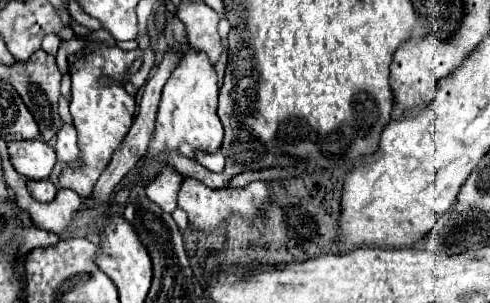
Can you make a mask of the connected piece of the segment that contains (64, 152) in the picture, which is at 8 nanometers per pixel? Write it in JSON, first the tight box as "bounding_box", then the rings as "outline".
{"bounding_box":[55,124,79,164],"outline":[[[63,124],[59,134],[57,134],[57,142],[55,142],[55,154],[57,154],[57,162],[61,164],[71,164],[71,162],[79,162],[79,144],[77,144],[77,132],[71,124]]]}

